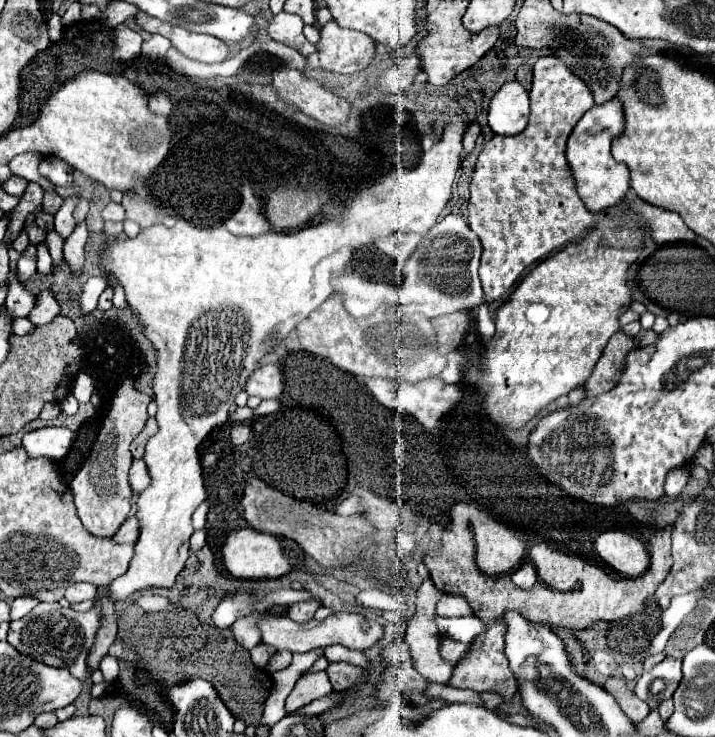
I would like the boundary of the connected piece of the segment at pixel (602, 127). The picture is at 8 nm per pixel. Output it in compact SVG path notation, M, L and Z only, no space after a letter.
M615 97L605 105L591 107L579 119L579 123L569 135L567 165L573 173L577 193L585 201L585 207L591 213L599 213L603 209L617 205L629 191L629 169L627 165L615 161L611 155L611 141L621 131L623 131L623 107L621 107L621 101Z

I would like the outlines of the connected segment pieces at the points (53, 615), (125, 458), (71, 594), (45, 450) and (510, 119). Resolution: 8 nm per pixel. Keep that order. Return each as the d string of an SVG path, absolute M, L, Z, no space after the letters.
M39 603L29 615L19 621L11 621L7 641L29 655L35 661L43 661L53 667L67 667L73 677L81 683L89 685L89 671L87 671L87 655L95 641L95 633L99 629L99 609L93 607L87 613L77 613L73 609L63 609L59 603Z
M125 377L109 397L109 409L103 421L103 427L95 439L95 445L85 459L83 467L77 471L75 479L71 481L71 491L75 495L75 507L77 513L85 525L85 529L95 537L113 537L119 525L127 519L127 513L131 509L133 489L129 485L129 467L131 467L131 439L135 439L141 429L145 427L147 405L151 397L145 393L137 393L133 387L131 377Z
M75 583L65 591L65 599L69 603L81 603L85 599L93 599L95 591L97 591L97 587L91 583Z
M43 427L23 437L23 447L31 457L63 459L73 443L73 431L67 427Z
M505 83L489 103L489 127L497 135L517 135L529 121L529 93L517 83Z

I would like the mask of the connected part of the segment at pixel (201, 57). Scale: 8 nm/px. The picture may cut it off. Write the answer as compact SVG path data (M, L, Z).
M143 11L135 15L137 25L147 33L159 33L171 41L175 49L179 49L185 57L201 61L201 63L221 63L223 59L229 59L229 47L211 35L193 33L183 27L175 27L167 21L159 21L157 17L151 17Z

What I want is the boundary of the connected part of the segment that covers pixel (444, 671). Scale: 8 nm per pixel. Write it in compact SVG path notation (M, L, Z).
M425 579L419 585L417 591L417 615L413 619L409 619L409 627L407 627L407 643L409 643L409 651L413 657L413 665L419 671L419 675L431 683L447 683L451 679L453 667L449 661L443 661L443 657L439 655L439 631L437 625L433 623L433 613L435 613L435 603L439 601L443 593L431 583L431 579Z

